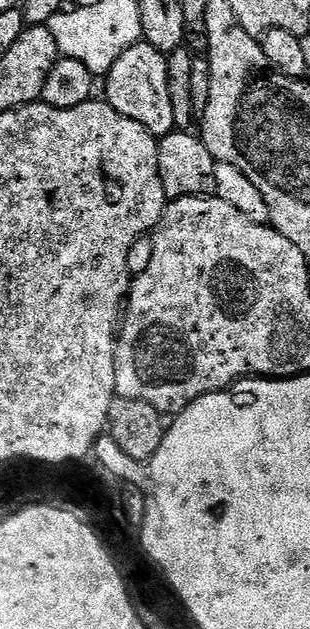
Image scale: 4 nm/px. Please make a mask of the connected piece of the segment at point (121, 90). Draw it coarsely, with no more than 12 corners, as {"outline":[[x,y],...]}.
{"outline":[[130,46],[106,77],[106,103],[154,137],[176,128],[168,57]]}

